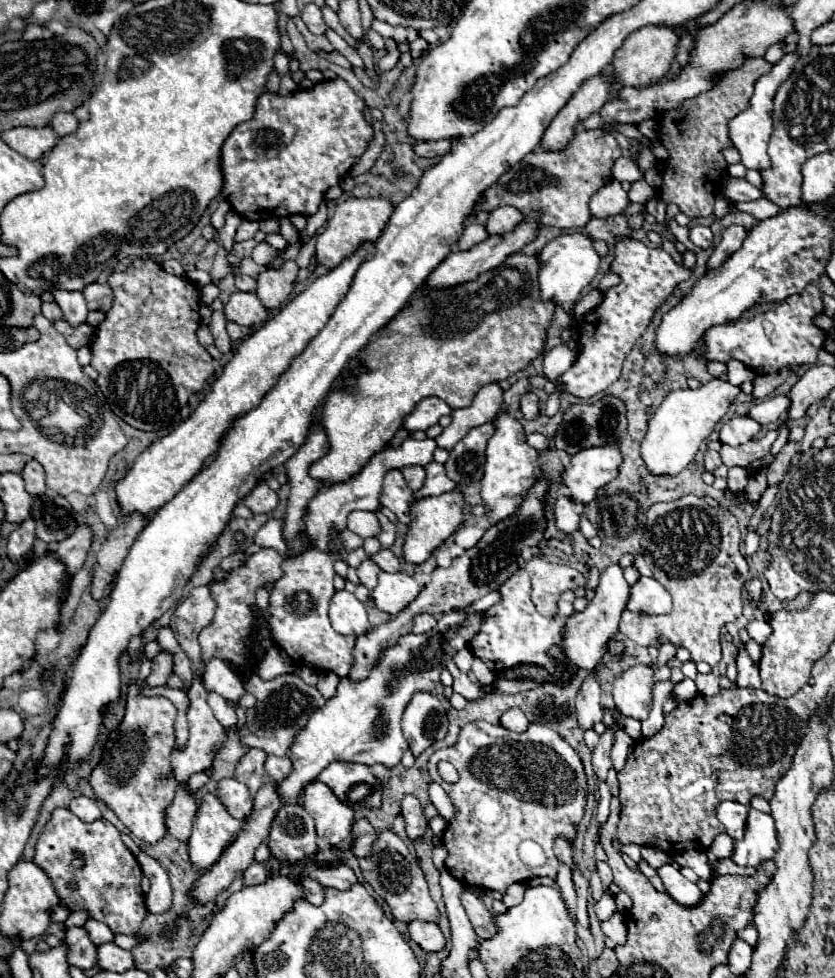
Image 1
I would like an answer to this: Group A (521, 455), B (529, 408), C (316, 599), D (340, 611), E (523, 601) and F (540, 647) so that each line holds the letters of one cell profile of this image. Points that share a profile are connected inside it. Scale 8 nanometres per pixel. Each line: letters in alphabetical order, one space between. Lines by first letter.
A
B
C
D
E F

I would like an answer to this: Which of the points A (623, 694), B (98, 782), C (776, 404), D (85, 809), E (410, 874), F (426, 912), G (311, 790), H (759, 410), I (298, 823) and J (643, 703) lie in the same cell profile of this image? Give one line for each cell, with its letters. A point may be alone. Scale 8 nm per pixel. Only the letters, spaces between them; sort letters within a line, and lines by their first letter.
A J
B
C H
D
E F
G
I

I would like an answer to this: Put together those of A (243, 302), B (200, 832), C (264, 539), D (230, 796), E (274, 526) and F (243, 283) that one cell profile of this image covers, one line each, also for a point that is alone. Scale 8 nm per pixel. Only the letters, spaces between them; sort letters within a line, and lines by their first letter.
A
B
C E
D
F

